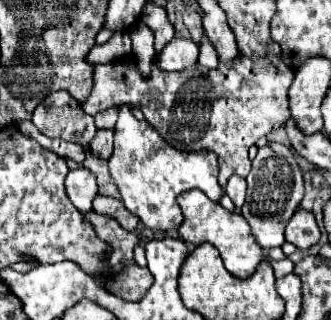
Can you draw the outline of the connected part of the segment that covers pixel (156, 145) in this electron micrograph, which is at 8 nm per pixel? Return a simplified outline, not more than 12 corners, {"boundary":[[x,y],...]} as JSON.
{"boundary":[[119,107],[109,171],[151,231],[177,229],[177,197],[225,195],[211,151],[177,151]]}

